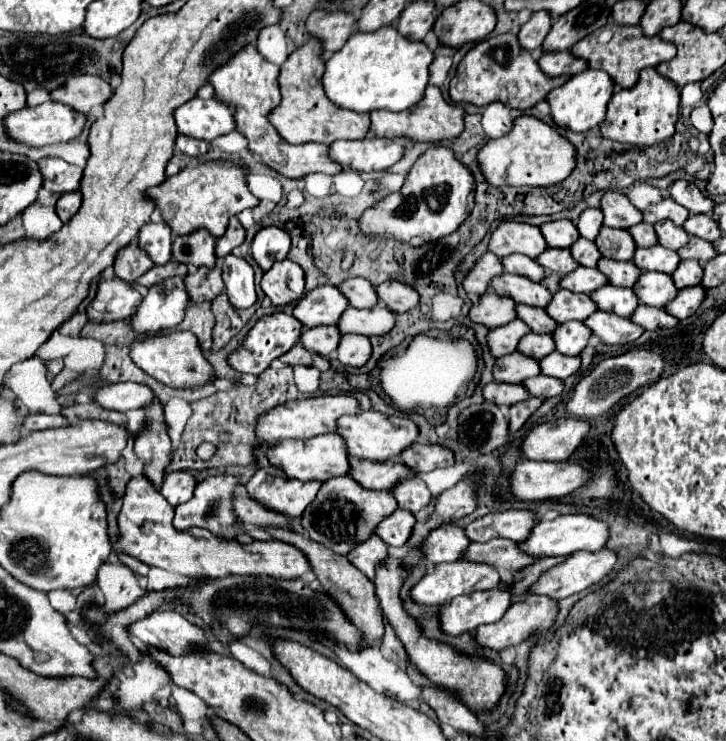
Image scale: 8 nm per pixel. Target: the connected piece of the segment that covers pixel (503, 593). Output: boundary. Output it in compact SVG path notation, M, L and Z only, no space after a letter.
M502 580L496 588L476 594L466 594L454 598L450 604L442 606L440 624L446 634L462 634L466 630L474 632L482 624L498 622L508 606L512 604L512 580Z

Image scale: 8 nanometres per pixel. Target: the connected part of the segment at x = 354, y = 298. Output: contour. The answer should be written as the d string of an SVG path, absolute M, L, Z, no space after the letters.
M348 278L338 288L354 308L370 308L378 304L376 288L366 278Z

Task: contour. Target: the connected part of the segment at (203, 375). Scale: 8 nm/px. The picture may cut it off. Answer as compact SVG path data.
M168 332L168 334L158 334L152 338L146 338L142 342L134 342L130 350L132 360L150 376L156 380L174 386L174 388L196 388L196 386L206 386L214 382L214 368L206 360L198 338L192 332Z

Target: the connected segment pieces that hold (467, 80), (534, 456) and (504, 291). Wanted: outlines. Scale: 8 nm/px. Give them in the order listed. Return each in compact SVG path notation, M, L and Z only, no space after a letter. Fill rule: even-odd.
M500 34L488 40L478 42L458 64L456 76L450 80L450 100L456 104L474 104L488 106L492 102L504 102L512 110L528 110L546 94L558 86L562 86L570 76L548 78L536 58L518 46L516 34Z
M558 418L536 426L522 444L528 460L568 460L584 442L590 424L580 418Z
M502 274L492 280L490 288L500 294L512 298L516 304L528 304L528 306L540 306L546 308L552 300L552 294L548 288L544 288L538 282L532 282L528 278L516 276L516 274Z

